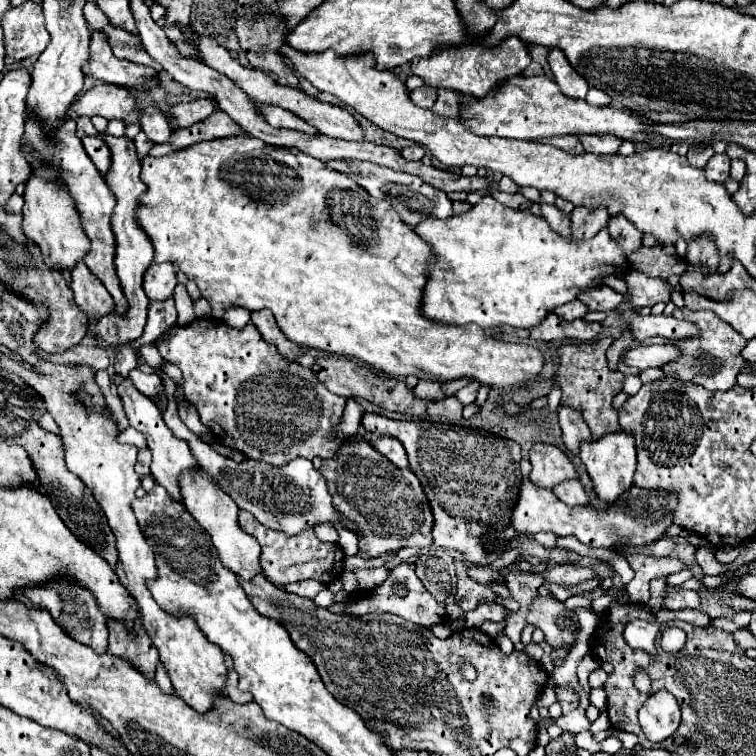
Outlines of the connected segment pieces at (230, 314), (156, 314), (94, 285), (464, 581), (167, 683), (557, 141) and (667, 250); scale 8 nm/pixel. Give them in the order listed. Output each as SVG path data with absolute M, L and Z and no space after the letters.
M232 307L232 309L226 311L224 321L226 321L230 327L244 329L244 325L250 323L250 311L248 311L248 309L242 309L242 307Z
M166 299L166 301L150 301L148 307L148 323L144 327L144 333L140 339L128 343L130 347L140 347L146 343L154 343L160 335L164 335L164 331L168 327L176 325L176 307L174 307L174 299Z
M82 261L70 273L70 289L78 309L84 311L92 323L112 311L114 301L110 293L104 289L104 285L100 285L100 279Z
M456 561L456 573L458 573L458 591L456 591L456 603L462 611L471 611L484 602L496 602L497 595L488 586L483 586L472 577L468 577L468 563Z
M160 661L158 663L158 667L156 667L156 683L158 683L158 687L164 687L164 689L168 689L168 693L172 693L172 681L170 681L170 677L168 677L168 671L166 671L166 667L164 667L164 663Z
M572 135L572 137L550 137L546 143L554 145L554 147L560 147L560 149L566 151L566 153L574 153L574 155L586 153L584 147L580 145L580 139L574 137L574 135Z
M642 245L640 249L636 249L636 253L630 253L628 263L640 273L660 279L668 279L670 275L682 275L686 271L686 261L676 253L672 245Z

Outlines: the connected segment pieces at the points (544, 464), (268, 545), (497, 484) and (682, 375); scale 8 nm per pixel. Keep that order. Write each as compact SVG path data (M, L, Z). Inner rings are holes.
M536 443L530 449L530 463L532 463L530 479L540 487L552 489L554 485L566 479L578 477L574 463L558 447L548 443Z
M240 511L238 515L238 525L242 531L254 535L260 545L262 545L262 555L260 555L260 565L264 569L264 577L276 585L288 585L304 579L316 579L324 585L338 581L342 575L342 565L344 565L344 551L336 543L324 543L316 539L314 529L304 529L304 533L298 535L286 535L280 531L272 531L264 525L260 525L248 511Z
M364 413L362 425L366 431L370 431L376 437L388 435L398 439L404 445L408 453L410 469L420 479L434 515L434 527L432 527L434 547L456 549L472 565L484 565L492 561L494 557L498 557L498 555L492 555L490 551L490 547L494 545L494 533L510 527L510 515L520 495L520 481L524 479L520 473L520 445L516 441L504 439L480 429L470 429L470 427L460 427L450 423L394 421L376 413Z
M676 309L674 315L678 319L686 319L692 321L700 327L702 335L692 337L692 339L682 339L682 341L674 341L674 345L678 345L682 349L682 357L664 365L664 373L678 377L682 381L690 381L690 383L698 383L702 387L706 387L708 391L728 391L736 385L736 375L740 373L742 367L746 367L746 361L742 359L740 351L746 345L746 339L740 337L728 323L724 323L722 319L718 319L712 311L690 311L690 309Z

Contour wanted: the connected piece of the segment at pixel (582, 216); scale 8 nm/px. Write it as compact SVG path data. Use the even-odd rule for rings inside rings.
M576 207L570 213L572 219L572 235L576 239L588 239L594 237L594 233L600 231L600 227L606 227L608 223L608 211L606 209L584 209Z

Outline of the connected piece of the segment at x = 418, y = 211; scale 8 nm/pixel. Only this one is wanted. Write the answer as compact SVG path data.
M340 159L340 161L326 161L326 165L330 169L336 169L340 173L360 173L362 179L358 181L360 187L364 187L372 197L376 199L386 199L394 205L394 209L400 213L402 221L408 223L410 227L416 227L420 221L424 221L424 217L450 217L452 215L452 203L448 199L448 195L424 181L420 181L420 177L416 175L408 175L402 171L392 171L388 167L380 167L376 163L368 163L368 161L350 161L350 159Z

